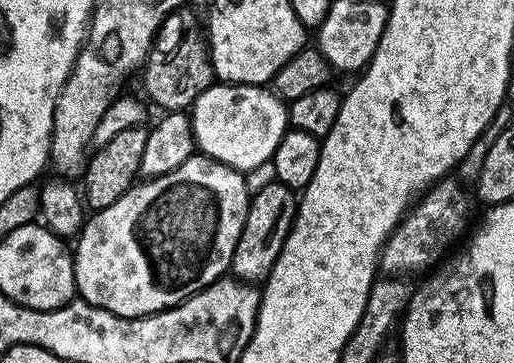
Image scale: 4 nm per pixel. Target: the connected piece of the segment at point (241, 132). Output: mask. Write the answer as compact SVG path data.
M214 82L193 103L191 109L193 122L193 143L196 151L202 156L209 156L212 160L223 162L231 166L236 172L249 174L252 168L261 168L272 161L275 146L283 138L283 134L290 127L289 110L286 101L280 100L276 92L259 84L226 84Z

